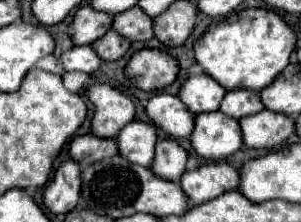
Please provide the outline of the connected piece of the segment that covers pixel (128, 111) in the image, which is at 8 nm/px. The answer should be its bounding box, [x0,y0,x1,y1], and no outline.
[86,85,134,139]

